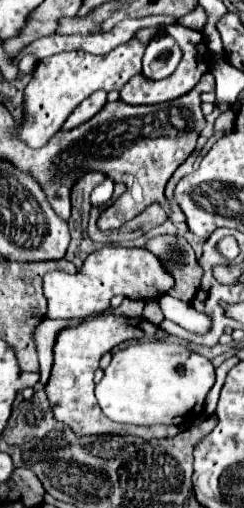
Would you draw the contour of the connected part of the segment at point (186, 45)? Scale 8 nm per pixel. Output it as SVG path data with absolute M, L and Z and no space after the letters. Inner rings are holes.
M163 23L163 27L145 27L145 29L139 29L135 33L135 39L141 41L143 45L147 45L155 35L159 35L161 31L165 33L171 33L171 37L177 41L179 49L183 51L183 57L179 61L179 67L165 79L159 79L159 81L153 81L149 77L145 77L143 73L137 73L135 77L129 79L127 85L121 87L119 91L119 101L123 103L129 103L129 105L151 105L151 103L167 103L167 101L173 101L177 97L183 97L187 95L201 79L203 73L209 71L209 49L207 49L207 43L205 43L205 37L203 33L195 31L195 29L189 29L181 23Z

